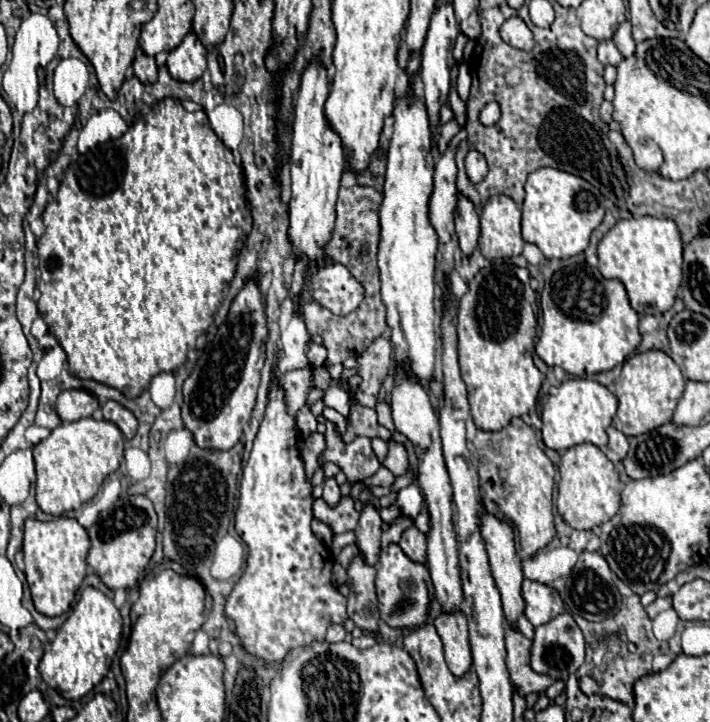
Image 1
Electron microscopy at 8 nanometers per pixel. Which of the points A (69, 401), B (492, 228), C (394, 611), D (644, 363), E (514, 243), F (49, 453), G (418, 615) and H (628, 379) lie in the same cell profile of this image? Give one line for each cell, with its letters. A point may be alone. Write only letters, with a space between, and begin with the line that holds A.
A
B E
C G
D H
F

